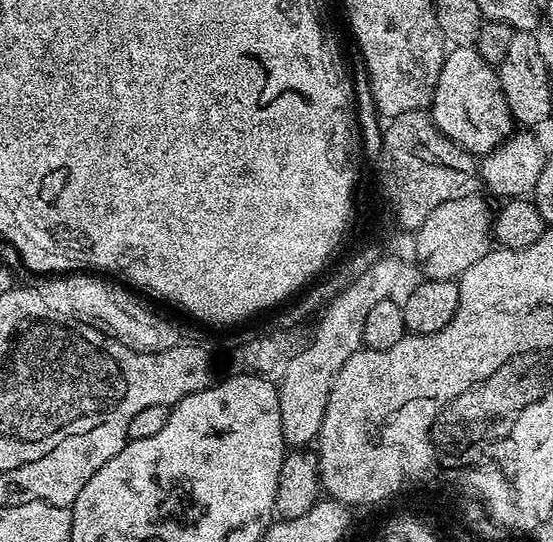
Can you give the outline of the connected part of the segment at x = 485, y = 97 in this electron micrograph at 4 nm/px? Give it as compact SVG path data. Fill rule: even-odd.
M457 46L446 55L433 95L431 115L443 135L477 158L484 158L496 151L515 132L515 121L501 89L498 69L483 62L473 46Z

